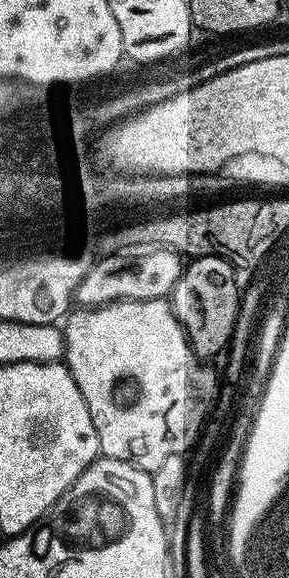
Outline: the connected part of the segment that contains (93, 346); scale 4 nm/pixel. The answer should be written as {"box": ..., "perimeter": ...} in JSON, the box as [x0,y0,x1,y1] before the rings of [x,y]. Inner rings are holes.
{"box":[62,299,217,473],"perimeter":[[[166,299],[162,300],[115,300],[112,304],[100,304],[98,308],[87,308],[86,310],[72,311],[66,317],[65,323],[62,325],[63,341],[65,342],[65,350],[63,355],[67,369],[73,374],[73,382],[77,382],[77,390],[81,390],[81,398],[85,398],[85,406],[89,406],[89,418],[93,418],[93,430],[97,430],[97,442],[99,443],[99,451],[106,459],[120,460],[121,462],[129,462],[133,466],[137,466],[141,470],[153,473],[157,470],[157,466],[165,463],[165,458],[170,458],[172,454],[183,456],[198,441],[204,427],[205,421],[208,419],[209,413],[213,408],[213,401],[217,396],[217,383],[215,384],[215,376],[206,368],[204,361],[195,355],[195,349],[187,341],[187,332],[180,324],[172,310],[170,303]],[[122,380],[132,380],[135,388],[139,391],[139,397],[132,404],[119,405],[119,400],[115,397],[115,387]]]}

